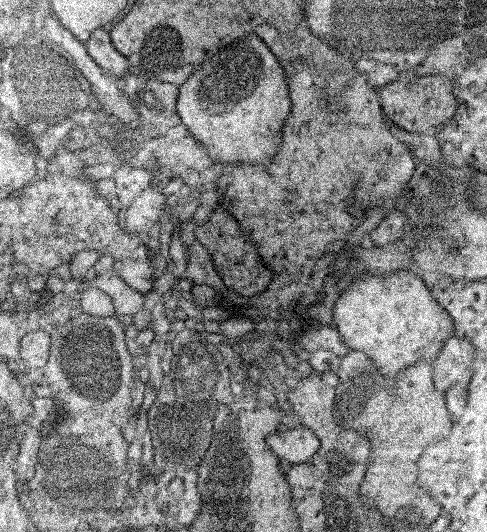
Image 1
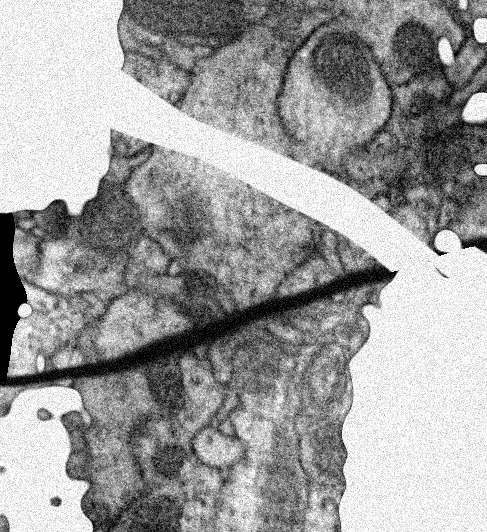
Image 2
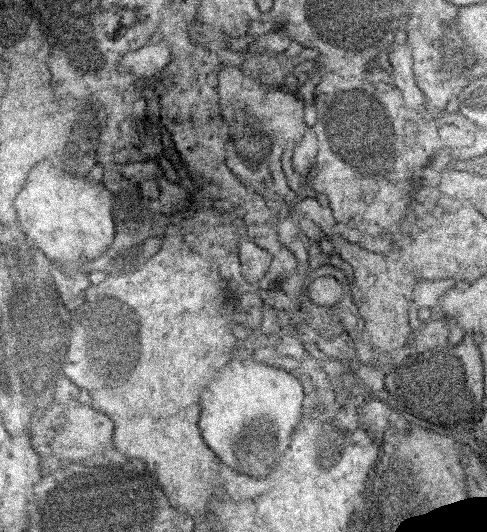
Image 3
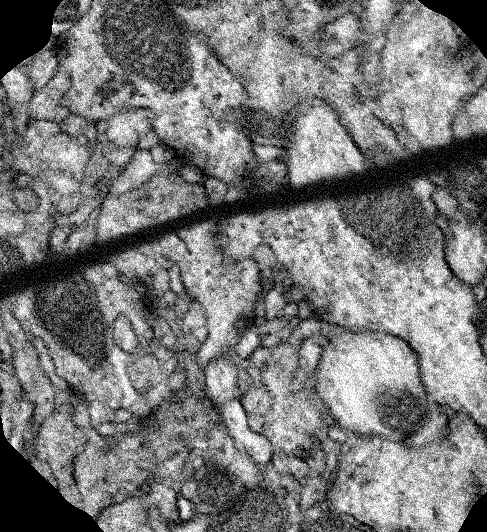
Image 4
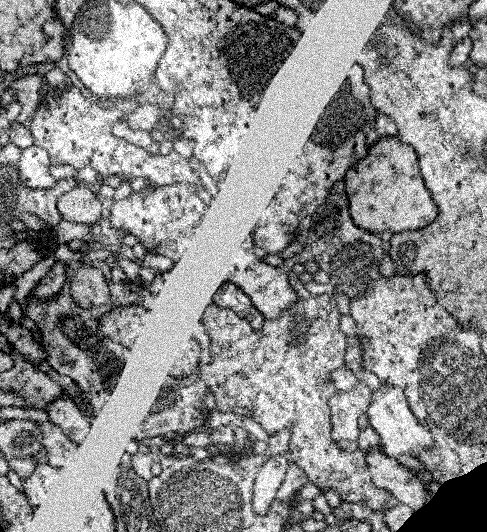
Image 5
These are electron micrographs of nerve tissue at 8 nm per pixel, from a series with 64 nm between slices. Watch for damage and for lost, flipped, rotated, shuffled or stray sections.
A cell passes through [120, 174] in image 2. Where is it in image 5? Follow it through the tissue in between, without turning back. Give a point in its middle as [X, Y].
[283, 15]

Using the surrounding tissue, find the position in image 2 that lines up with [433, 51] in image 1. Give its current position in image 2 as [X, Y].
[137, 29]

